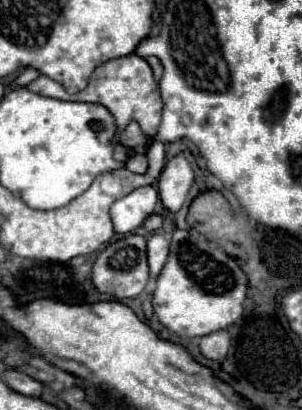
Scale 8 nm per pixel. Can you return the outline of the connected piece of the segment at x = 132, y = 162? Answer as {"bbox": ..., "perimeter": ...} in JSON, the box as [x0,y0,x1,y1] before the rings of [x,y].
{"bbox":[126,154,146,174],"perimeter":[[[134,154],[134,156],[126,162],[126,168],[132,170],[132,172],[138,172],[138,174],[146,172],[146,156],[144,156],[144,154]]]}

